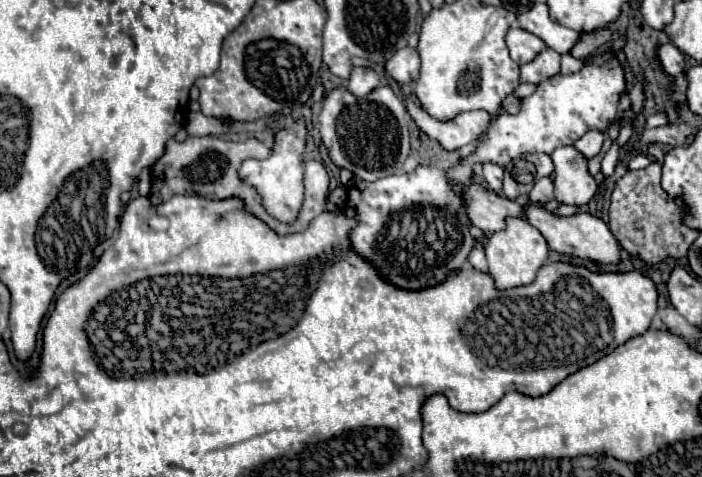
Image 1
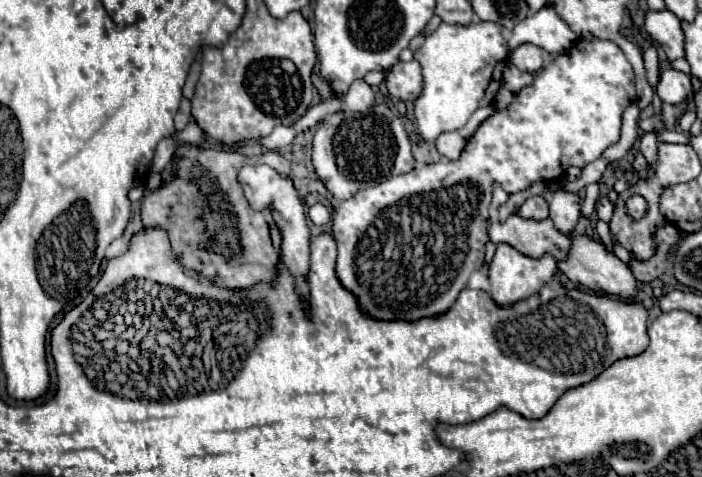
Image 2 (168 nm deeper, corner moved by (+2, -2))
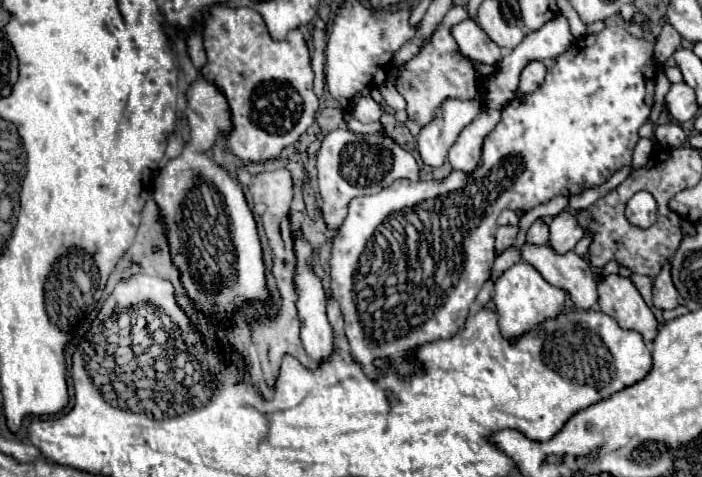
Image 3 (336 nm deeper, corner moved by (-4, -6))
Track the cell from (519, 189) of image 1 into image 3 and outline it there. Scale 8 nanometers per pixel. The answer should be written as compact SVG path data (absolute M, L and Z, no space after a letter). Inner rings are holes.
M500 226L496 232L496 256L502 254L506 248L510 248L516 240L518 234L518 226Z

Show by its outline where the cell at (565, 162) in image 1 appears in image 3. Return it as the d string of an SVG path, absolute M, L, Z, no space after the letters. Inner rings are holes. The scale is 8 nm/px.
M560 212L550 220L550 240L548 244L552 246L554 252L566 254L574 250L578 240L584 236L584 230L578 226L576 216L570 212Z

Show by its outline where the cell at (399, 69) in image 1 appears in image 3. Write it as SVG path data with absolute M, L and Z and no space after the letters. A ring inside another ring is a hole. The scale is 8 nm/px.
M454 6L444 20L440 22L438 30L434 32L432 40L422 48L422 52L412 58L396 78L396 90L404 96L406 100L406 112L410 120L414 120L420 126L426 126L434 116L438 106L442 106L448 98L476 98L478 94L478 84L476 84L476 70L468 58L464 58L456 46L456 40L452 38L450 30L458 22L466 20L468 12L462 6Z

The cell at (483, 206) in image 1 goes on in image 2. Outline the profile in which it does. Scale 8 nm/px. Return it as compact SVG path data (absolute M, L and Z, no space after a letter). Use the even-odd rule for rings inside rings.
M514 212L506 222L490 222L488 236L494 244L508 242L530 258L552 254L556 260L564 260L570 246L570 238L554 230L554 222L550 222L550 218L534 222L530 218L522 218L518 212Z

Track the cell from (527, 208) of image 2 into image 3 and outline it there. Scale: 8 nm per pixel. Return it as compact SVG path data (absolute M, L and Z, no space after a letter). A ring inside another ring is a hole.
M536 220L536 222L530 226L528 234L526 234L526 244L542 246L542 244L546 244L546 242L548 242L548 226L546 226L546 222Z

